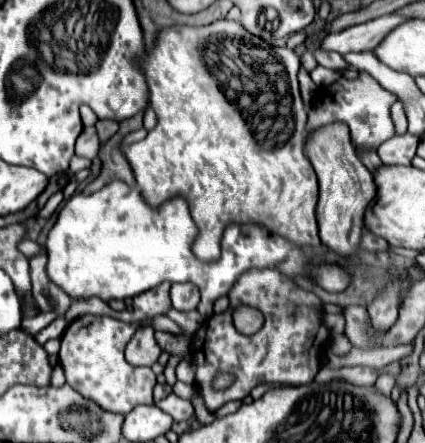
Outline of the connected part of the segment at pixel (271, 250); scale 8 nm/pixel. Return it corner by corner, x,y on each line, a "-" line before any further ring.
114,180
98,192
92,192
92,194
78,192
64,204
64,208
60,210
58,220
52,226
48,240
46,240
48,276
54,284
58,284
72,298
98,296
104,302
108,302
112,298
118,298
118,300
134,298
134,296
142,294
144,290
152,290
152,288
160,286
162,282
170,282
170,284
192,282
200,288
200,296
202,296
202,300
198,304
198,312
208,320
208,316
212,316
214,302
220,296
228,296
228,292
234,288
234,284
238,282
238,278
242,274
246,274
248,270
264,270
264,268
278,270
278,264
284,262
288,252
296,248
294,242
272,234
262,224
256,224
256,222
234,224
232,222
226,226
226,230
222,234
220,258
204,262
204,260
196,258
196,254
192,252
196,234
198,234
198,228
196,228
194,220
190,218
188,202
182,196
172,196
164,204
150,208
150,204
144,200
144,196
140,194
138,188
132,188
122,180

